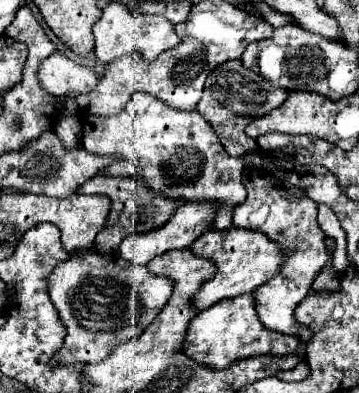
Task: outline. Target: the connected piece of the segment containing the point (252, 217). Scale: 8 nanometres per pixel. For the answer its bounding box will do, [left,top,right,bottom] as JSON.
[233,183,331,359]

